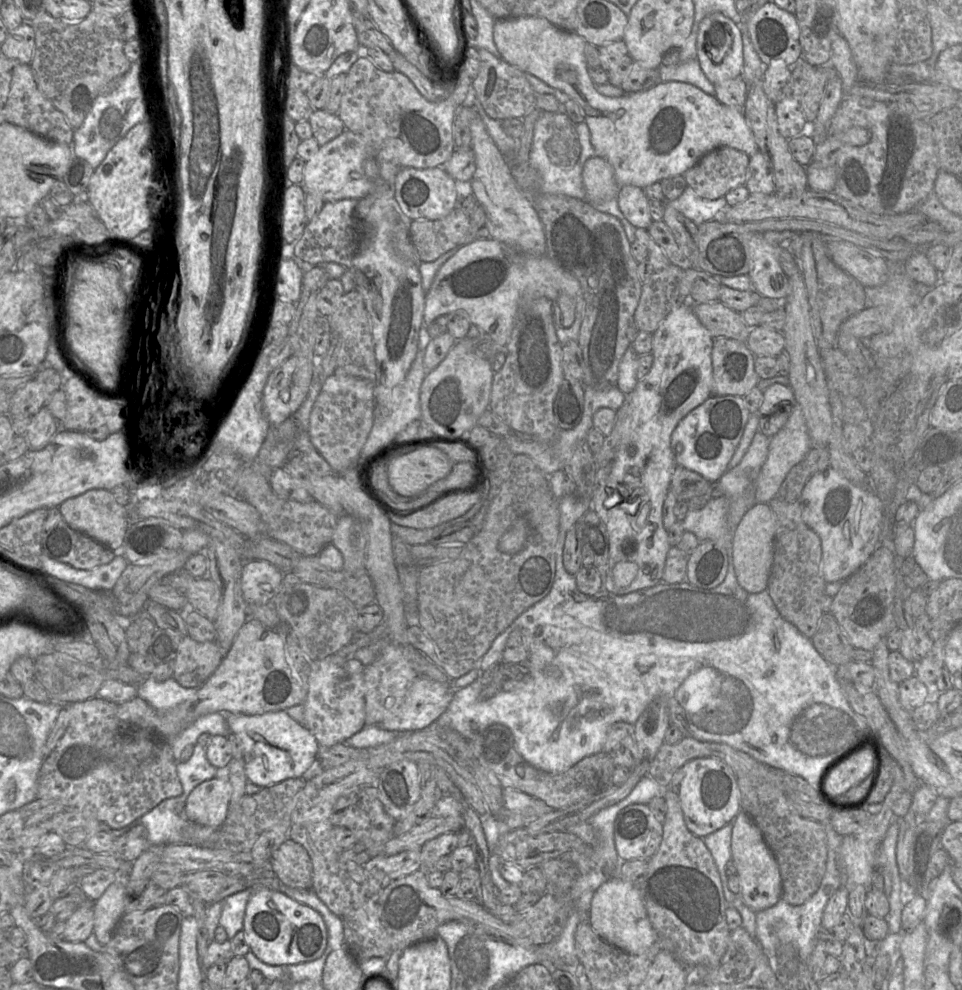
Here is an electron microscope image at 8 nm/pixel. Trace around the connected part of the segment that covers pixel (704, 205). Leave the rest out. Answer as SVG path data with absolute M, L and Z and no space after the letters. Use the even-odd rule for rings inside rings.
M687 186L677 199L665 202L665 205L678 210L697 226L716 219L728 208L724 197L715 200L704 199L699 197L690 186Z

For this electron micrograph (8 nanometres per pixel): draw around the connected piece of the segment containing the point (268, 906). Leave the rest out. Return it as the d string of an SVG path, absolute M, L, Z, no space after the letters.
M255 887L246 906L242 931L250 951L269 965L316 960L324 954L328 943L327 927L316 910L265 887Z

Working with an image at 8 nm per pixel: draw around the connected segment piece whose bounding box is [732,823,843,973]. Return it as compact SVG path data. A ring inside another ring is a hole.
M829 823L821 824L823 825L827 844L825 872L818 889L806 902L799 906L792 906L783 899L780 899L772 907L758 912L753 912L752 909L743 904L740 898L737 898L732 903L732 907L739 910L742 914L743 928L752 938L759 942L768 957L770 967L775 973L777 964L776 952L780 947L792 946L801 961L806 963L813 950L815 938L819 933L823 910L830 897L843 886L843 878L837 865L837 855L842 838L830 827Z

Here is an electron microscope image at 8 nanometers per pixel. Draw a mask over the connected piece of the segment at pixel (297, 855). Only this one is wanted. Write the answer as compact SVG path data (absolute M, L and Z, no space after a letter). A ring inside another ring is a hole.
M291 839L284 841L270 859L271 870L287 886L312 888L312 862L303 846Z

